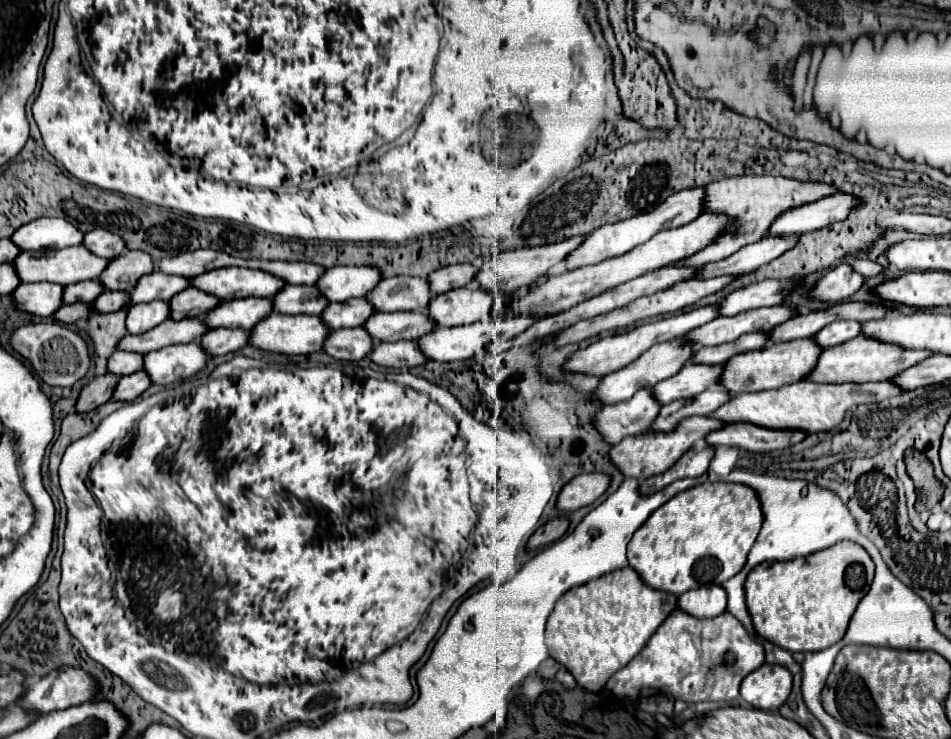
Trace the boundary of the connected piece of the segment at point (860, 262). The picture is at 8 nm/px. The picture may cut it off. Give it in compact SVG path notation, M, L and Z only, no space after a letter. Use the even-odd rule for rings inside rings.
M852 259L850 265L854 267L854 271L858 271L864 277L876 277L884 271L884 267L880 263L874 263L870 259Z

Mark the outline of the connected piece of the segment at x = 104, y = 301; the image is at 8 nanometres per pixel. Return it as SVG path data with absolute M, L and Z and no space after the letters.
M106 291L96 301L94 307L98 313L112 313L128 307L128 293L124 291Z

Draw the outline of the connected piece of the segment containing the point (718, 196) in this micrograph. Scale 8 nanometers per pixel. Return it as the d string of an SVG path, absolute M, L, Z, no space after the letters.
M738 175L738 177L728 177L714 181L706 185L706 211L714 213L728 213L736 221L724 233L716 243L710 247L702 249L700 253L692 255L690 259L684 259L680 263L684 265L706 265L712 261L726 259L728 255L740 251L742 247L756 243L768 235L768 227L784 213L788 207L800 207L804 203L814 203L816 199L824 199L826 195L834 195L836 187L826 185L826 183L808 183L808 181L798 181L798 179L788 179L788 177L774 177L774 175Z

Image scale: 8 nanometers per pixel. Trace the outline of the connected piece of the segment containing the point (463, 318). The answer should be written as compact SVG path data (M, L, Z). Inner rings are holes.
M462 287L456 291L436 295L434 301L430 303L430 317L438 325L446 325L446 327L470 325L476 321L490 319L490 311L494 309L494 303L496 299L488 295L488 291Z

